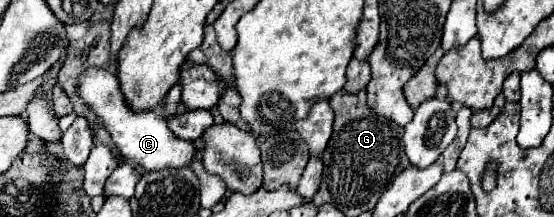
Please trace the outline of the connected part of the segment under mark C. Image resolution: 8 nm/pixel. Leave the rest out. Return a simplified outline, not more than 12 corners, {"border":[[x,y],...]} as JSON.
{"border":[[104,68],[80,76],[80,96],[116,148],[146,172],[198,156],[164,116],[134,112]]}

